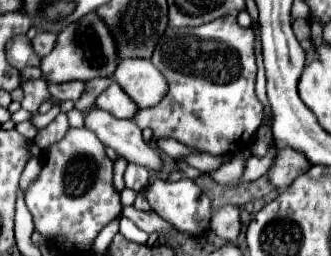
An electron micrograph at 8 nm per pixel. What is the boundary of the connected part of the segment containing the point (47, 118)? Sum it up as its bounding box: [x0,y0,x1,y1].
[31,105,61,129]

